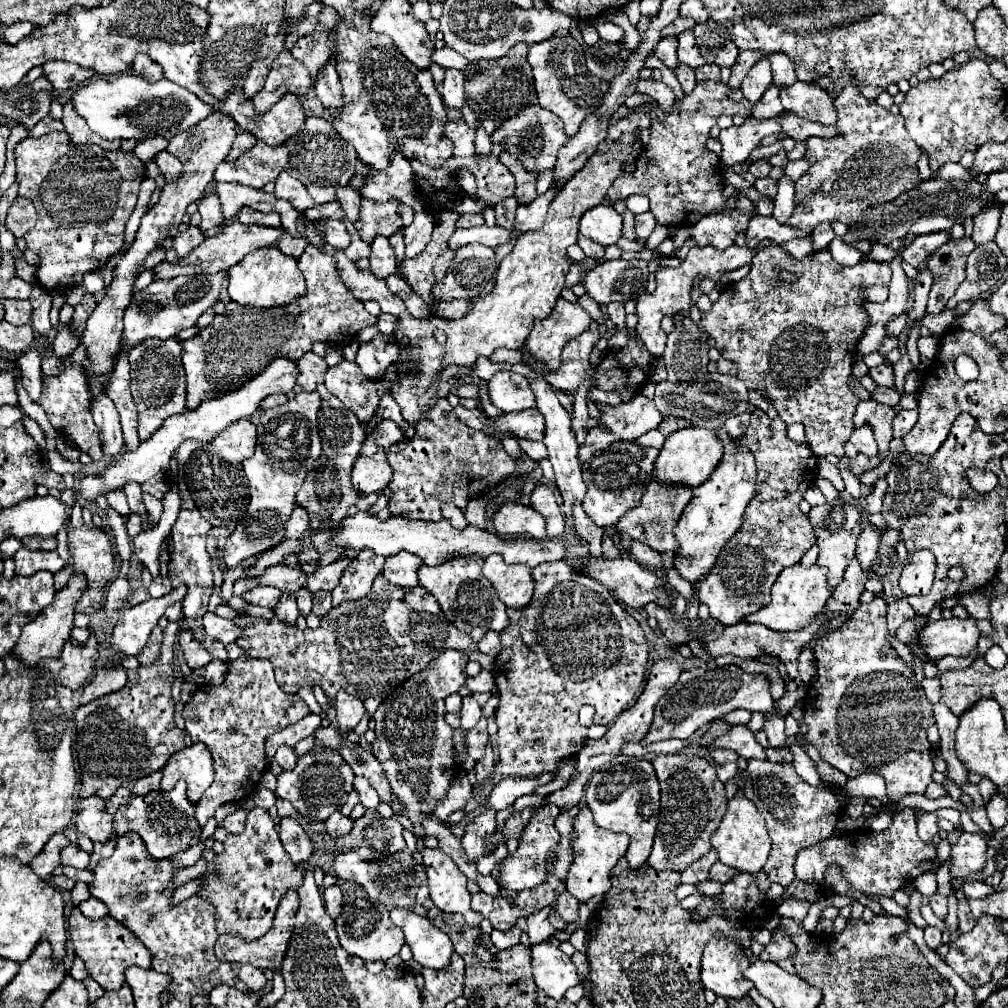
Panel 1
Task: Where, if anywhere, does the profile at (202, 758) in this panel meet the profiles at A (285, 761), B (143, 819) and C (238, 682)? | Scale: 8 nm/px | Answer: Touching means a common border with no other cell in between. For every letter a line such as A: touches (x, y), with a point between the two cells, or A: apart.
A: apart
B: touches (185, 791)
C: touches (213, 767)

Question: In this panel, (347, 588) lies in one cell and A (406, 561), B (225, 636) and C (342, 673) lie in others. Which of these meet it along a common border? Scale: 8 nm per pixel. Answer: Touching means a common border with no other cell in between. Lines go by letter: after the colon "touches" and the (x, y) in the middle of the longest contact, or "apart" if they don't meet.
A: touches (383, 565)
B: apart
C: touches (360, 598)

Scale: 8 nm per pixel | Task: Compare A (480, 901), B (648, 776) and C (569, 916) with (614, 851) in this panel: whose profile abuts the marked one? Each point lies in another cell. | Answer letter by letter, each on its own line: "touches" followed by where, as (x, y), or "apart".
A: touches (566, 874)
B: touches (609, 830)
C: touches (573, 895)

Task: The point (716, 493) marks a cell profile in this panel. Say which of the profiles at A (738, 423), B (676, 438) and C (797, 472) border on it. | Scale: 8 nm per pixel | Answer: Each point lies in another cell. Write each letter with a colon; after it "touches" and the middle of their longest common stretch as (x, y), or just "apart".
A: touches (729, 434)
B: touches (719, 459)
C: touches (747, 505)

